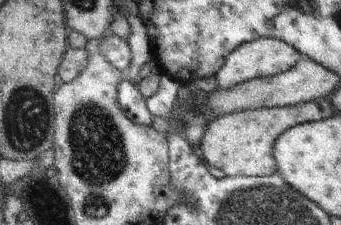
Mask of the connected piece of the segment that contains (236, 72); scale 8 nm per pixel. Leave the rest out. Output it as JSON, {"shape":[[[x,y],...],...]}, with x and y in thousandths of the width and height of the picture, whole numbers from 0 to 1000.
{"shape":[[[754,169],[718,196],[707,196],[666,249],[651,276],[648,307],[636,320],[636,391],[683,391],[689,373],[713,373],[724,356],[748,356],[765,342],[804,338],[830,320],[845,320],[886,267],[889,244],[877,236],[859,204],[848,204],[839,187],[806,169]]]}

